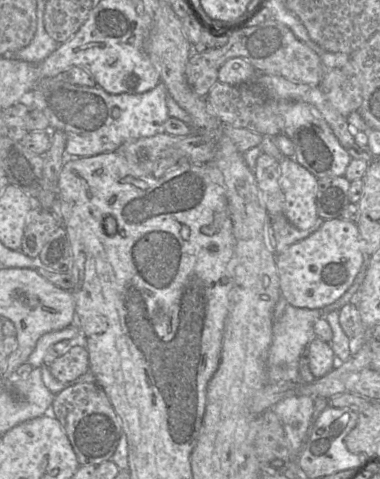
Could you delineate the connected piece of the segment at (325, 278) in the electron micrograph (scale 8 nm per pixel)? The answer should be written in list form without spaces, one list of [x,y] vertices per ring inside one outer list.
[[[341,218],[324,220],[317,231],[276,256],[281,296],[294,307],[324,308],[350,288],[364,260],[357,224]]]

